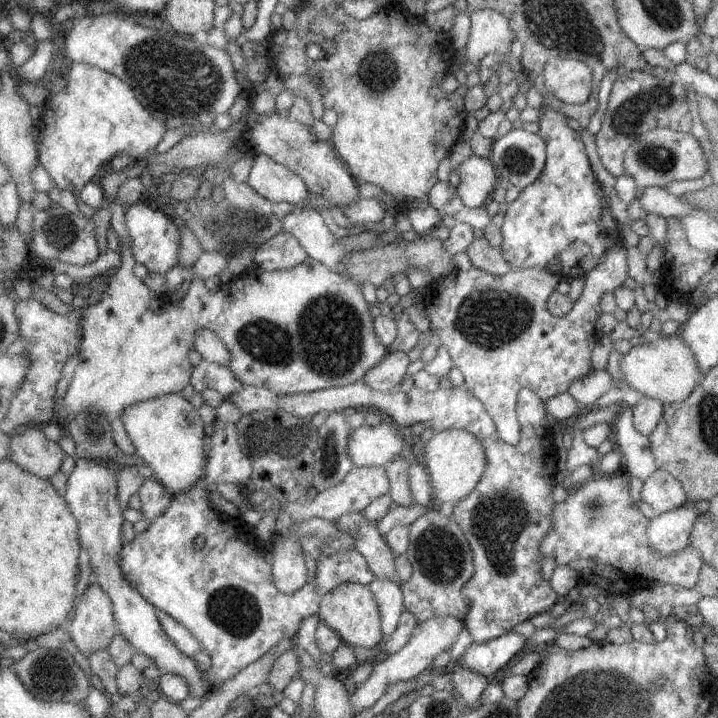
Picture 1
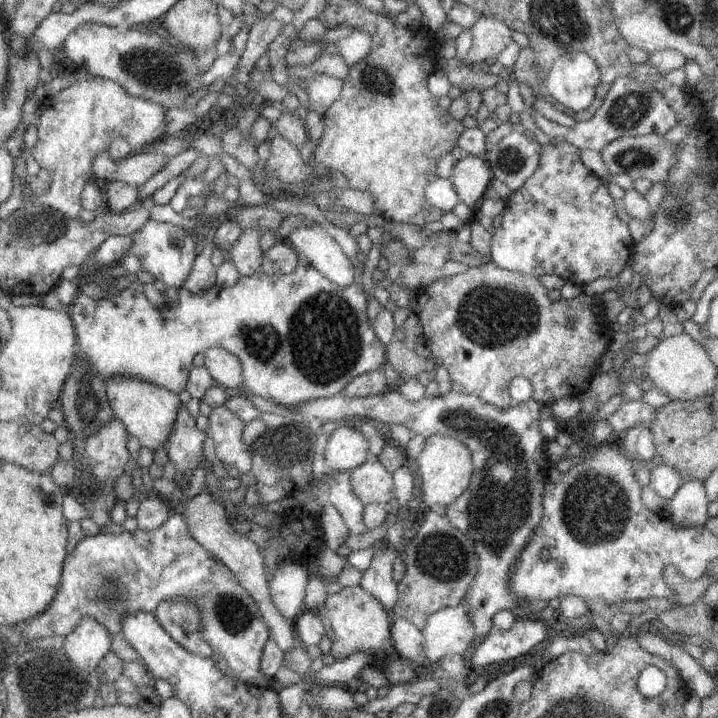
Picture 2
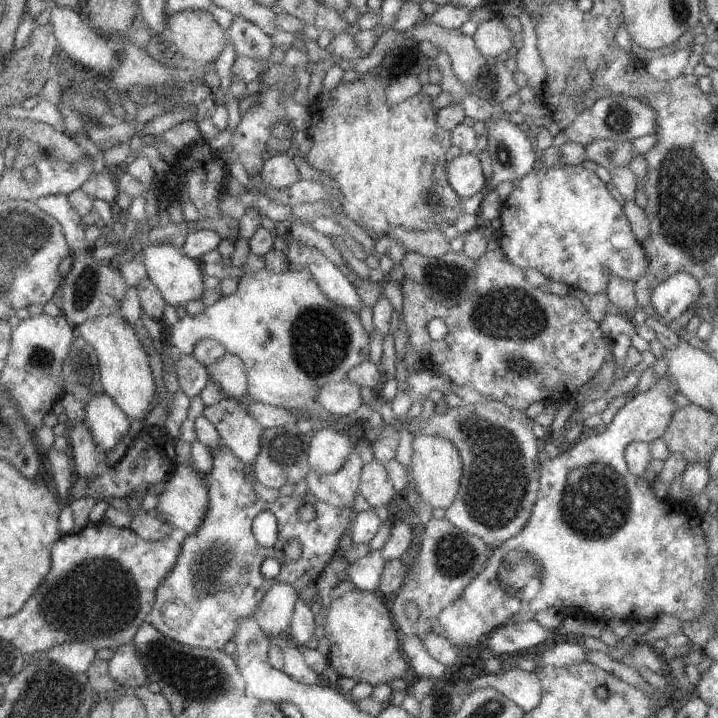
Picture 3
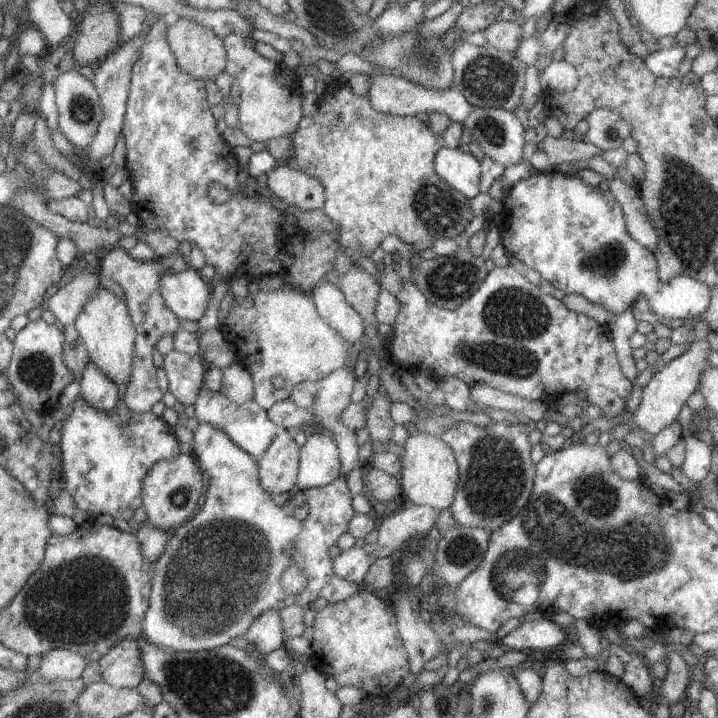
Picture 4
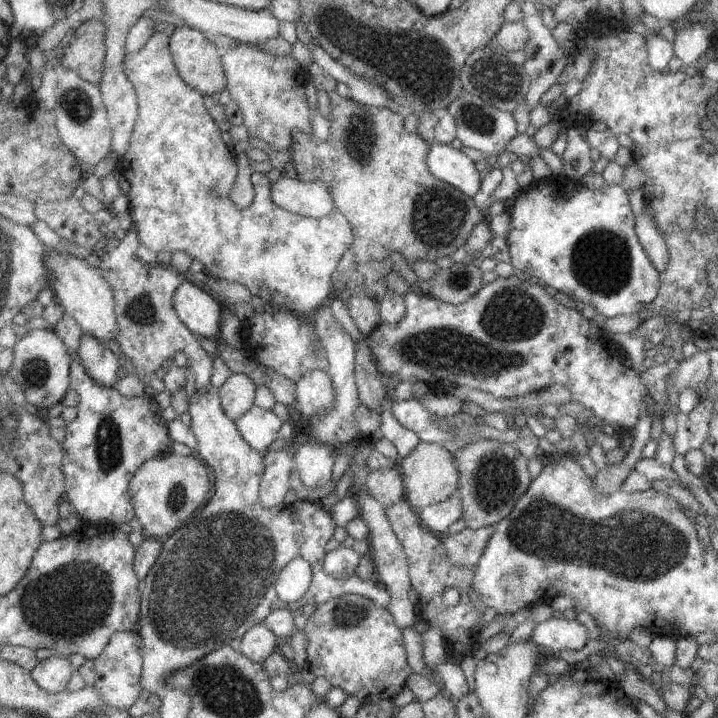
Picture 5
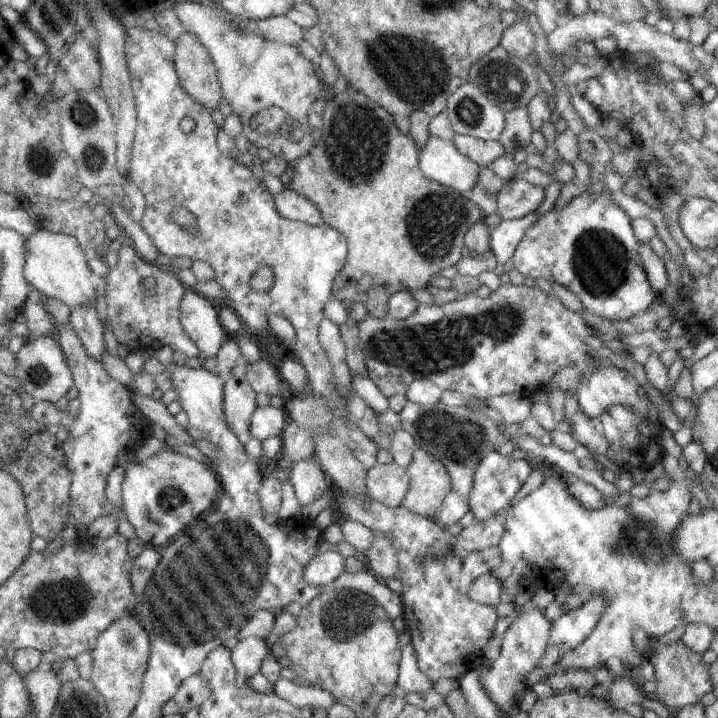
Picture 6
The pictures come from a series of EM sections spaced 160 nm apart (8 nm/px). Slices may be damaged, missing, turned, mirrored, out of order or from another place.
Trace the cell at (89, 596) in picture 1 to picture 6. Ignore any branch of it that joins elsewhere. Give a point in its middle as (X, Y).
(43, 685)

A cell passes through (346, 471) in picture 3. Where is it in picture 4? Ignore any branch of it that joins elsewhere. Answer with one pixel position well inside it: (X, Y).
(333, 395)

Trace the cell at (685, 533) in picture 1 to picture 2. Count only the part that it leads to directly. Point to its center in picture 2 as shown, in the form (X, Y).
(688, 508)

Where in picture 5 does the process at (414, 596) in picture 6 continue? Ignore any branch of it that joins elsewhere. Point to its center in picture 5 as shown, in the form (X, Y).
(430, 572)

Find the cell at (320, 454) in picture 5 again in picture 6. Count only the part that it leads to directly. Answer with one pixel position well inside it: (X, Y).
(308, 482)

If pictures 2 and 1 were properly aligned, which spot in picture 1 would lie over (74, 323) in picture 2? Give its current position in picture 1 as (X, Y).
(74, 323)

